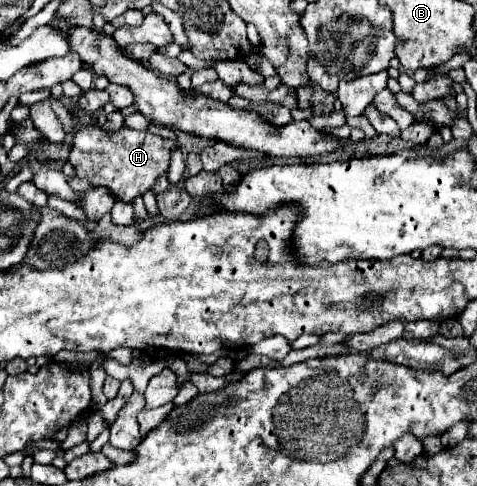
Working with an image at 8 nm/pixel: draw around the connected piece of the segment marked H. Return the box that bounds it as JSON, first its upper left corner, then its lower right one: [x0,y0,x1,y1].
[69,127,177,203]

